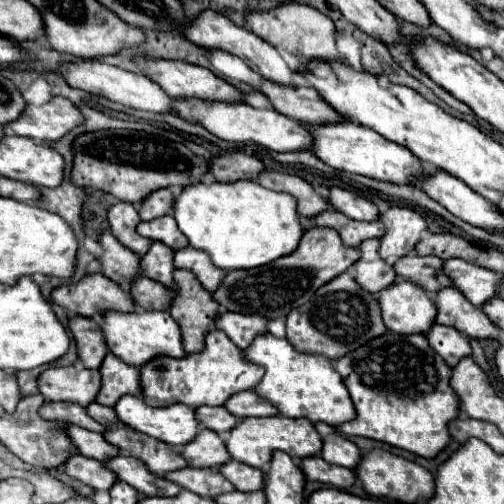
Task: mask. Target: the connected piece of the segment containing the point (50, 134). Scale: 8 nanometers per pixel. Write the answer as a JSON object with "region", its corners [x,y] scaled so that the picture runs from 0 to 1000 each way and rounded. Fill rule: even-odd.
{"region":[[[107,190],[83,210],[52,206],[40,238],[16,246],[32,270],[52,270],[75,282],[111,278],[163,242],[159,218],[127,190]]]}

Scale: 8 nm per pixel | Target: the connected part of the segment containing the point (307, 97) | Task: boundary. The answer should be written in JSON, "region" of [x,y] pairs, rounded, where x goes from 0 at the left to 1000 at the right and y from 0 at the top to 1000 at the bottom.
{"region":[[[587,147],[583,167],[560,169],[544,167],[536,159],[520,159],[516,167],[520,187],[532,190],[532,198],[544,206],[544,214],[556,226],[567,226],[591,242],[603,246],[667,246],[667,242],[687,242],[690,234],[675,234],[675,226],[663,214],[651,214],[643,198],[635,198],[635,187],[611,171],[605,155]]]}

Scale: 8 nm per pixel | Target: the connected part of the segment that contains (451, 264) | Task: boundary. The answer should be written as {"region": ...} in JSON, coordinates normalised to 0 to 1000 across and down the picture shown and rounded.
{"region":[[[889,512],[877,524],[877,536],[897,556],[901,571],[909,571],[940,607],[952,607],[984,587],[992,544],[968,532],[921,520],[913,512]]]}

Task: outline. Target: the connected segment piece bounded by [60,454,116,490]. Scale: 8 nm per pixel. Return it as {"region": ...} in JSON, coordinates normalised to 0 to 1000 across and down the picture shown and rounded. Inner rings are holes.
{"region":[[[159,901],[139,905],[119,925],[119,933],[131,937],[139,948],[175,960],[187,972],[218,972],[218,964],[230,956],[230,944],[214,929],[206,929],[202,917],[183,913],[183,909],[167,909]]]}

